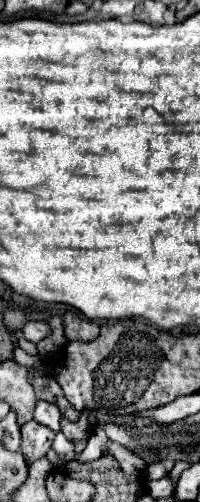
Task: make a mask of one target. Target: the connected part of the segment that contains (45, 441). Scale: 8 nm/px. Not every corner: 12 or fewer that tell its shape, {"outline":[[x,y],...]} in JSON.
{"outline":[[36,420],[22,426],[22,454],[44,458],[54,432]]}

